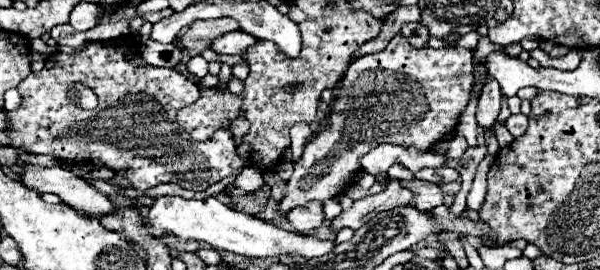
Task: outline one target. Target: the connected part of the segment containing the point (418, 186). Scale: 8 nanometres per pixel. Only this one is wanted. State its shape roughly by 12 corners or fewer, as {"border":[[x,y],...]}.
{"border":[[411,179],[403,185],[415,193],[415,207],[431,213],[443,203],[435,183]]}

